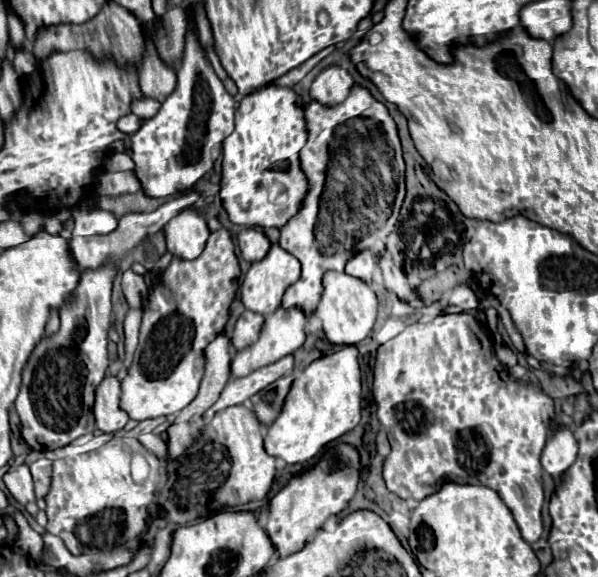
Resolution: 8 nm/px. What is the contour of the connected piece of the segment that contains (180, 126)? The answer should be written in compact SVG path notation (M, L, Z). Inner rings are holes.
M192 23L186 33L186 47L184 47L182 61L176 65L176 69L178 69L178 85L174 93L162 103L158 113L152 119L144 121L140 129L130 137L130 143L132 143L130 157L134 161L134 173L142 185L144 195L152 199L176 195L186 187L192 189L196 181L200 181L214 167L214 161L222 153L222 139L226 139L234 131L234 99L232 95L228 95L222 81L216 77L210 63L206 61L204 49L198 43Z

